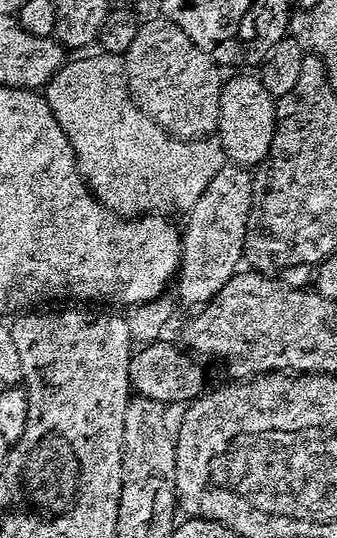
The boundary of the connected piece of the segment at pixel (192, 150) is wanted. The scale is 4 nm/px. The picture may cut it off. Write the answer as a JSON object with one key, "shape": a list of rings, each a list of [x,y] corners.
{"shape":[[[103,51],[97,54],[97,57],[80,55],[77,61],[69,60],[42,90],[50,111],[54,111],[54,119],[58,119],[58,127],[66,131],[70,147],[74,147],[76,165],[84,182],[105,207],[129,219],[146,213],[168,215],[171,209],[192,209],[202,191],[210,187],[210,179],[214,179],[214,175],[218,175],[226,163],[219,136],[195,139],[171,137],[162,127],[158,127],[158,123],[154,123],[154,119],[150,119],[150,115],[143,113],[132,102],[124,74],[123,56]]]}

